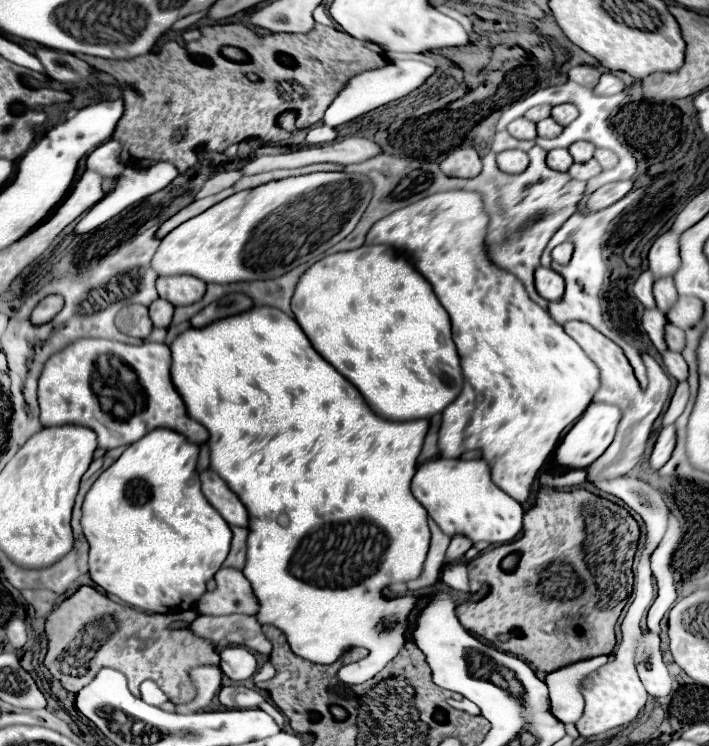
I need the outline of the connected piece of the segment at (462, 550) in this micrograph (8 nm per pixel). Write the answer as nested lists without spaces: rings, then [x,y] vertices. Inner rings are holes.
[[[456,534],[456,536],[452,536],[452,542],[450,542],[450,546],[448,546],[448,552],[446,552],[446,558],[448,558],[448,564],[450,562],[456,562],[456,560],[460,560],[464,554],[466,554],[466,550],[472,546],[472,540],[470,538],[466,538],[466,536],[462,536],[462,534]]]

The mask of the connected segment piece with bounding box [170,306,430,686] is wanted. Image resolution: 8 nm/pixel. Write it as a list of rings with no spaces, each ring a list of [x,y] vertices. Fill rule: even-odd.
[[[256,306],[252,312],[244,312],[244,316],[232,316],[232,320],[218,320],[216,324],[208,324],[208,328],[190,328],[182,332],[172,342],[172,382],[186,402],[188,414],[210,432],[210,468],[222,476],[228,488],[240,498],[240,502],[248,508],[248,538],[246,538],[246,566],[244,576],[250,580],[252,590],[260,602],[260,612],[256,620],[260,624],[272,624],[280,628],[294,654],[304,660],[316,664],[332,664],[346,650],[354,646],[364,646],[368,650],[368,658],[343,666],[338,672],[338,680],[342,684],[362,684],[374,678],[388,662],[392,662],[406,644],[408,632],[408,616],[416,606],[414,596],[386,596],[386,588],[396,582],[408,582],[418,578],[422,572],[422,564],[426,560],[430,548],[430,528],[428,528],[428,512],[414,498],[410,490],[412,476],[418,468],[418,456],[424,446],[424,438],[428,434],[428,420],[410,420],[410,422],[388,422],[376,416],[358,388],[350,384],[332,364],[328,364],[310,344],[308,336],[302,332],[300,324],[286,316],[284,312],[258,312],[258,310],[276,310]]]

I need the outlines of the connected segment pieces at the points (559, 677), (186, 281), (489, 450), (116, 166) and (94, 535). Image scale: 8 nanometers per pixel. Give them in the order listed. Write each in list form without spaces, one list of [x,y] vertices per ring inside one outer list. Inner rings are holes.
[[[588,662],[570,664],[568,668],[560,668],[546,676],[546,684],[550,688],[552,714],[562,724],[576,724],[584,710],[584,700],[578,692],[578,684],[584,678],[584,666]]]
[[[168,276],[158,278],[156,288],[160,298],[168,300],[174,306],[190,306],[206,294],[206,282],[194,276]]]
[[[450,190],[378,220],[366,244],[386,244],[410,256],[430,244],[430,260],[422,260],[426,268],[420,270],[450,314],[452,338],[464,370],[462,394],[442,414],[440,452],[444,458],[460,458],[468,450],[482,450],[496,486],[524,502],[564,428],[574,424],[592,402],[598,368],[564,328],[530,300],[520,280],[486,256],[486,228],[482,194]]]
[[[108,142],[108,144],[102,144],[100,148],[96,148],[88,156],[86,168],[100,172],[104,178],[116,178],[124,168],[124,164],[120,162],[120,144]]]
[[[156,428],[156,430],[148,432],[144,438],[140,438],[138,442],[130,444],[124,450],[124,454],[108,470],[104,470],[98,476],[98,480],[92,484],[92,488],[88,490],[88,494],[84,498],[84,504],[82,504],[82,532],[84,532],[84,536],[88,538],[88,544],[90,544],[90,562],[88,562],[90,564],[90,576],[108,594],[118,596],[122,602],[126,602],[134,608],[142,608],[146,612],[158,612],[158,614],[180,612],[180,610],[194,608],[196,600],[206,592],[206,582],[210,578],[214,578],[214,574],[220,570],[220,566],[224,564],[224,560],[230,552],[230,542],[232,542],[230,526],[204,498],[204,494],[200,490],[198,472],[196,472],[196,460],[198,460],[198,444],[188,442],[184,436],[180,436],[174,430]]]

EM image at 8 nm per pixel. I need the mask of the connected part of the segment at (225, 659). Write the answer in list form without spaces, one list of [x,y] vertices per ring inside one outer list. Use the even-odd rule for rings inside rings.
[[[226,646],[220,650],[220,670],[234,682],[242,682],[256,672],[256,658],[244,646]]]

